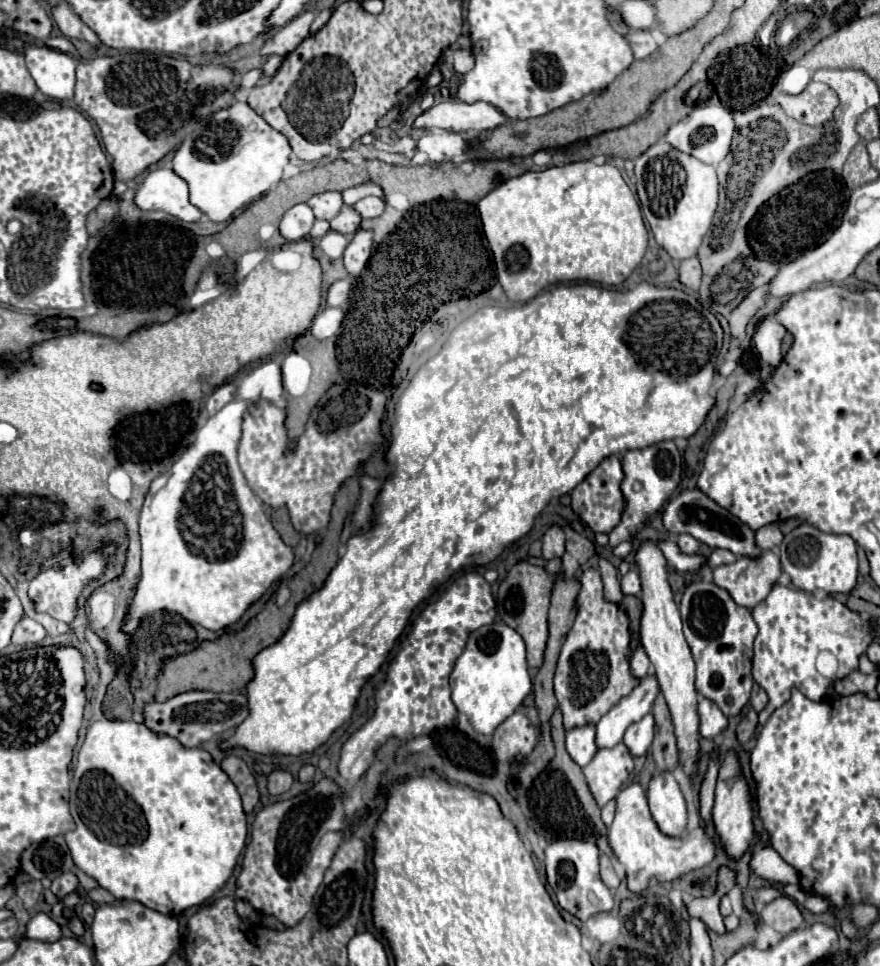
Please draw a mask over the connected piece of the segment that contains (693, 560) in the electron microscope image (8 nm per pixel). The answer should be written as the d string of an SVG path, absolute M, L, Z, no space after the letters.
M663 541L659 543L667 563L671 567L675 567L677 571L681 573L687 573L687 571L701 571L707 567L707 559L701 559L701 555L683 555L679 553L679 549L675 549L675 543L673 541Z

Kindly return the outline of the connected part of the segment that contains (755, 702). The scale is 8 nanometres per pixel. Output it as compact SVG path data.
M755 683L753 685L753 691L751 691L751 707L759 713L765 705L767 705L767 693Z

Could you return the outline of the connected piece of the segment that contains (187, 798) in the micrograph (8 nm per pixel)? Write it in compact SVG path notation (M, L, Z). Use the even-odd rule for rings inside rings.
M101 719L87 729L87 737L79 749L79 761L71 779L71 815L75 819L75 829L65 835L65 841L71 849L71 857L75 865L83 873L93 877L115 899L139 901L149 909L155 909L167 915L179 915L181 911L195 907L207 901L213 893L217 893L231 877L237 857L241 855L241 849L245 847L245 841L247 841L247 819L241 807L241 797L235 785L231 783L231 779L227 777L227 773L223 773L223 769L213 761L213 757L203 749L183 749L183 745L179 745L179 741L175 741L173 737L155 735L143 723L135 723L135 721Z

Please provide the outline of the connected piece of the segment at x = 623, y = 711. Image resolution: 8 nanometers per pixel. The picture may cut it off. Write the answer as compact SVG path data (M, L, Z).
M653 673L645 675L639 685L623 697L607 715L603 715L597 723L597 747L615 747L621 743L627 727L643 719L651 709L659 695L659 683Z

